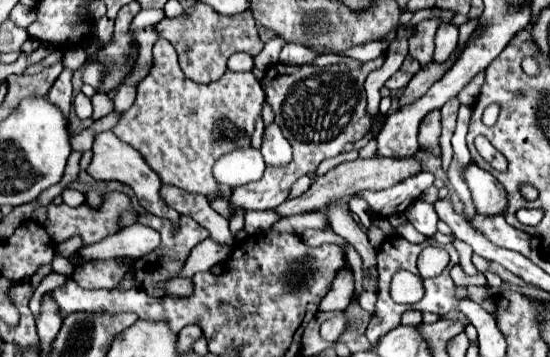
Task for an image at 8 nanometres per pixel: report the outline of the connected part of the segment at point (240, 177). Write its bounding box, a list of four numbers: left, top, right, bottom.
[213,147,265,187]

